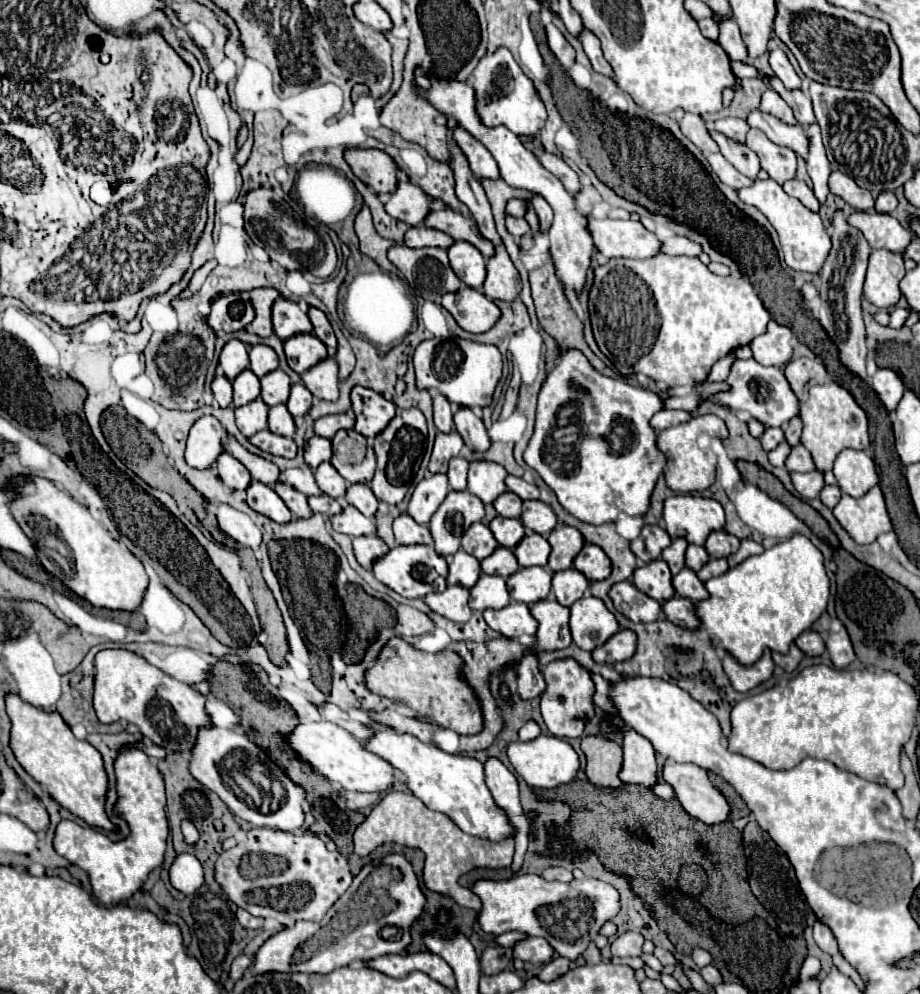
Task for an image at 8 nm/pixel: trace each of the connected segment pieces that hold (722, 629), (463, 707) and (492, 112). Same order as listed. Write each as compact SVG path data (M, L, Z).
M794 534L790 540L780 542L764 550L762 554L746 558L736 568L730 568L726 574L710 578L704 586L710 592L710 598L694 604L700 628L710 636L716 648L726 650L738 664L752 666L756 660L760 660L764 650L788 654L790 642L794 642L804 630L808 630L824 612L830 582L822 564L820 550L806 536Z
M394 636L366 670L364 684L370 692L412 708L418 720L426 720L432 726L448 728L458 734L476 734L482 728L480 706L468 684L464 684L460 678L460 658L456 652L442 650L430 654L414 650L402 638Z
M498 48L494 54L488 54L480 60L474 76L474 90L476 90L476 108L486 126L504 124L514 134L530 134L538 136L538 130L546 122L546 108L540 102L532 82L524 76L522 68L516 64L512 54L506 48Z

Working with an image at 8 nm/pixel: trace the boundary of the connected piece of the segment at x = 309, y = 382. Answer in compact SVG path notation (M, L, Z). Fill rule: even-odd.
M324 358L302 374L304 386L320 400L338 400L338 364L334 358Z

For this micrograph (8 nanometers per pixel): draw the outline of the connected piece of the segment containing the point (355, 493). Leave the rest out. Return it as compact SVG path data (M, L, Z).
M350 484L346 490L346 500L368 518L372 518L378 510L378 500L368 488L368 484Z

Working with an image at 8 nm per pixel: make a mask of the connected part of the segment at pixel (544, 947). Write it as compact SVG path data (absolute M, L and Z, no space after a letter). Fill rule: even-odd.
M526 936L514 944L514 958L520 958L524 962L532 964L546 964L554 956L552 946L544 938Z

